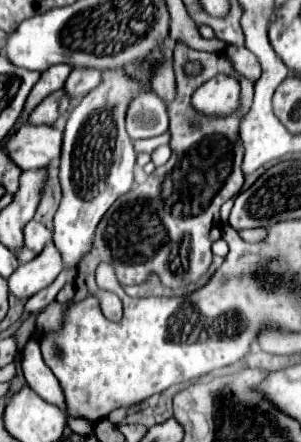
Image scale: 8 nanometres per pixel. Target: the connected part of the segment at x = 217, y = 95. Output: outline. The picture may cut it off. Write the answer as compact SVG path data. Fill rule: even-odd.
M215 75L191 97L191 107L205 117L229 117L237 113L239 83L231 75Z

